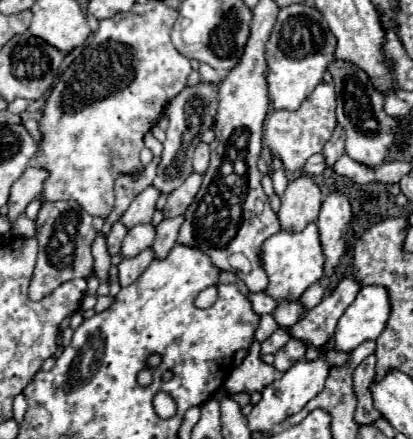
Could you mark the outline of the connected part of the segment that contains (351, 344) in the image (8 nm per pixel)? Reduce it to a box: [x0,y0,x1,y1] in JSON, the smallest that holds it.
[334,285,390,351]

